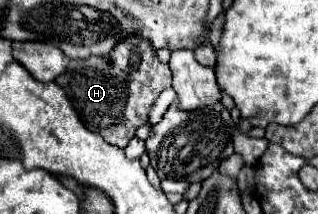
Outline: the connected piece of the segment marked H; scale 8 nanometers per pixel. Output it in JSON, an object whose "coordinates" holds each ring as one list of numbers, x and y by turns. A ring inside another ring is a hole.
{"coordinates":[[124,40,110,54,86,60,72,60,66,74,56,84,66,92,84,126,100,134,106,142,124,148,138,126,148,124,148,114,158,94,172,84,168,64,158,62,148,40]]}

